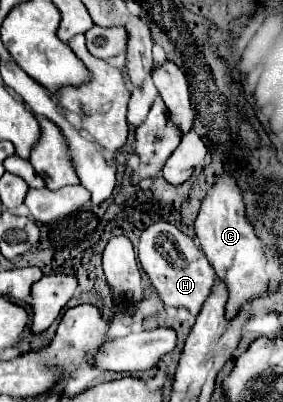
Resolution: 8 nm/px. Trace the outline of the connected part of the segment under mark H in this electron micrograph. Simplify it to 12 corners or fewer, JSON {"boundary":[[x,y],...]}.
{"boundary":[[170,222],[148,226],[138,260],[168,308],[198,316],[216,274]]}

